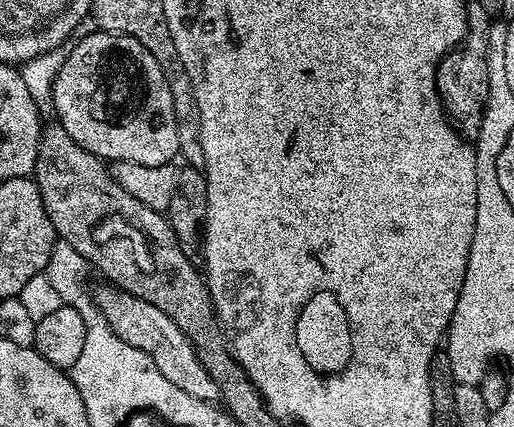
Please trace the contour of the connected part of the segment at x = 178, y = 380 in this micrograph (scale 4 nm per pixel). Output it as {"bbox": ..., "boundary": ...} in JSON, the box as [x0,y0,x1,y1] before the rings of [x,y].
{"bbox":[95,287,218,401],"boundary":[[[104,287],[95,292],[95,303],[104,314],[111,330],[115,330],[115,334],[119,334],[123,342],[143,350],[143,354],[147,354],[151,362],[159,366],[159,374],[163,374],[167,382],[179,386],[179,390],[187,390],[187,394],[200,400],[216,401],[218,394],[215,382],[211,382],[211,374],[203,370],[203,362],[199,362],[187,334],[183,334],[183,330],[179,330],[179,326],[175,326],[175,322],[171,322],[171,318],[167,318],[167,314],[159,310],[159,306],[151,306],[151,302],[143,302],[122,292],[120,288]]]}

